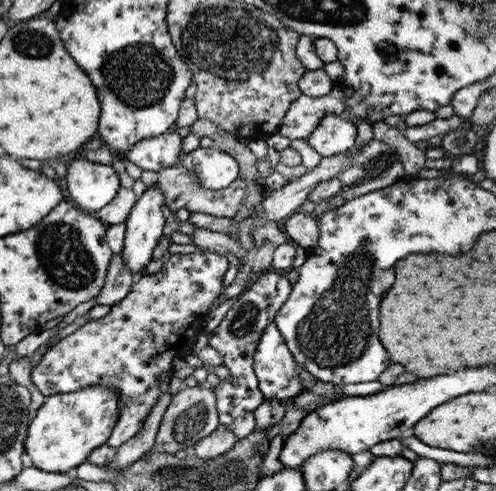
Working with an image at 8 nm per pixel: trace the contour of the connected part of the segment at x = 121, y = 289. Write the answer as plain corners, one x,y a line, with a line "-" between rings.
113,254
108,266
106,281
101,292
97,295
94,304
96,306
116,306
122,302
132,291
132,286
138,281
126,268
121,256

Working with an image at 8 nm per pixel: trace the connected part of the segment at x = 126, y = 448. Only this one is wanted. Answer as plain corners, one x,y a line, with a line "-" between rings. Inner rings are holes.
170,389
160,393
158,401
150,408
145,419
142,429
133,439
128,440
117,449
116,457
108,463
110,468
126,468
133,462
140,460
146,453
150,453
150,449
155,442
158,428
166,408
172,402
172,392

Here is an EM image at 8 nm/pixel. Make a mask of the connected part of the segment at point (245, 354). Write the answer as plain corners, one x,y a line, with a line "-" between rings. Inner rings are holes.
282,272
260,273
248,284
238,300
228,310
219,326
209,335
209,345
215,348
224,360
235,384
230,379
221,380
212,387
216,394
216,411
222,427
236,436
237,442
244,440
250,432
257,430
254,412
265,401
265,396
258,387
258,377
254,372
254,352
256,352
260,337
266,325
275,320
276,313
291,294
293,284

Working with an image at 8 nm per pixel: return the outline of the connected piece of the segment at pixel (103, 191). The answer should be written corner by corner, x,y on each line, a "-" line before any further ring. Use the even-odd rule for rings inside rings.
72,159
63,187
70,203
88,214
96,214
116,198
120,178
110,165

